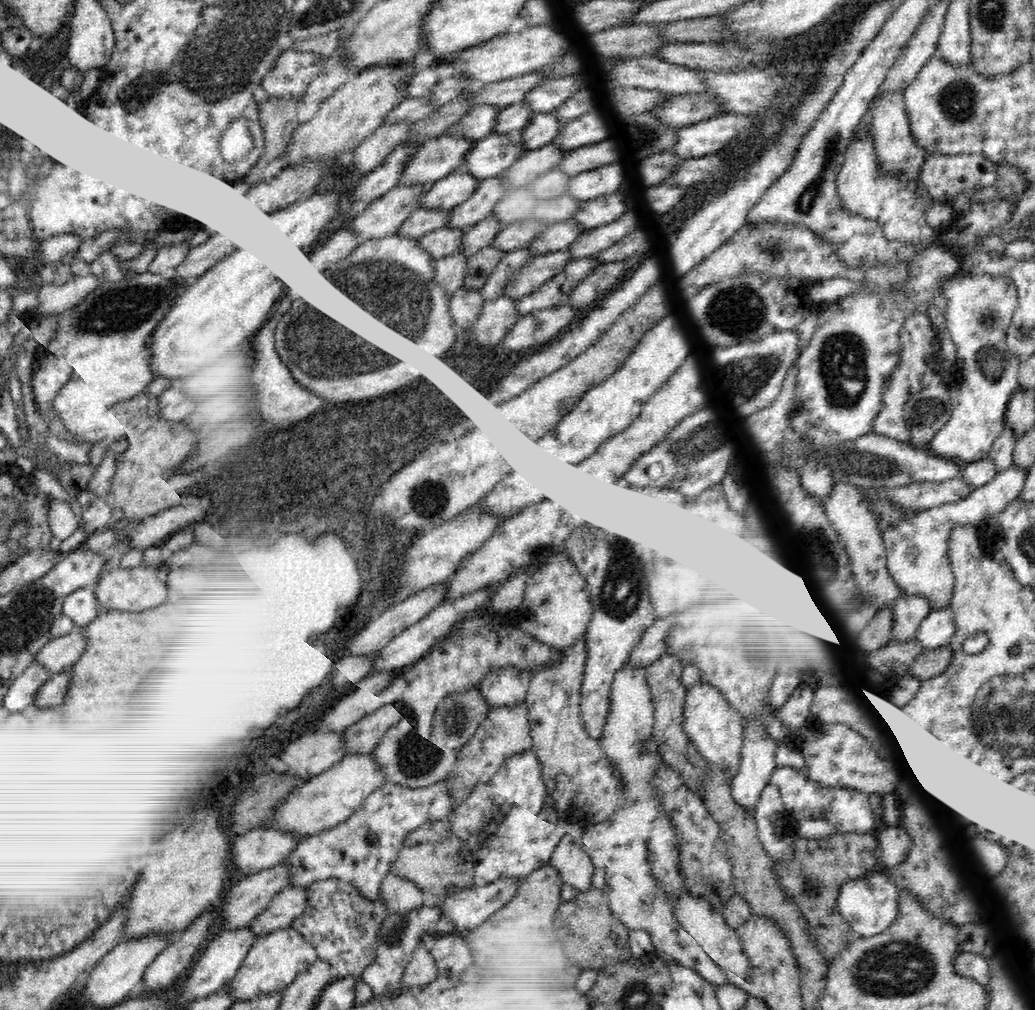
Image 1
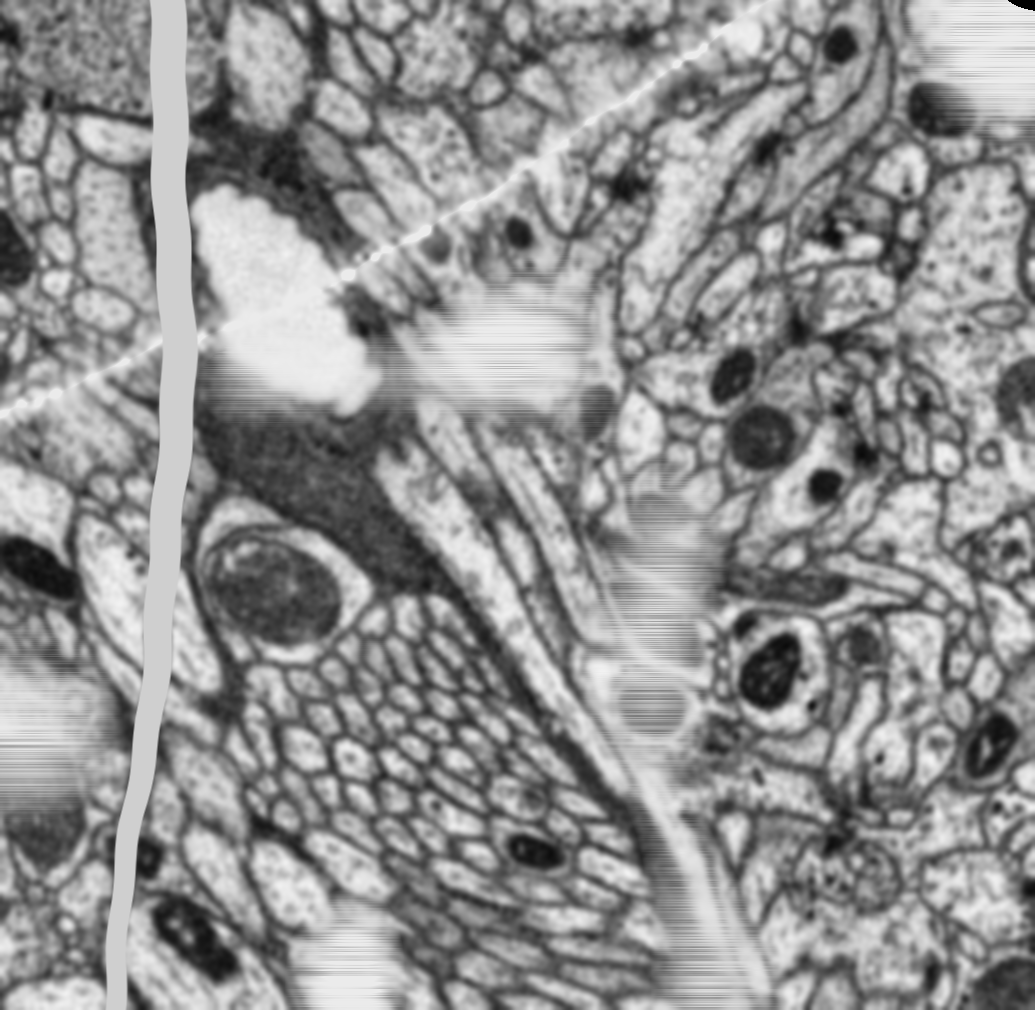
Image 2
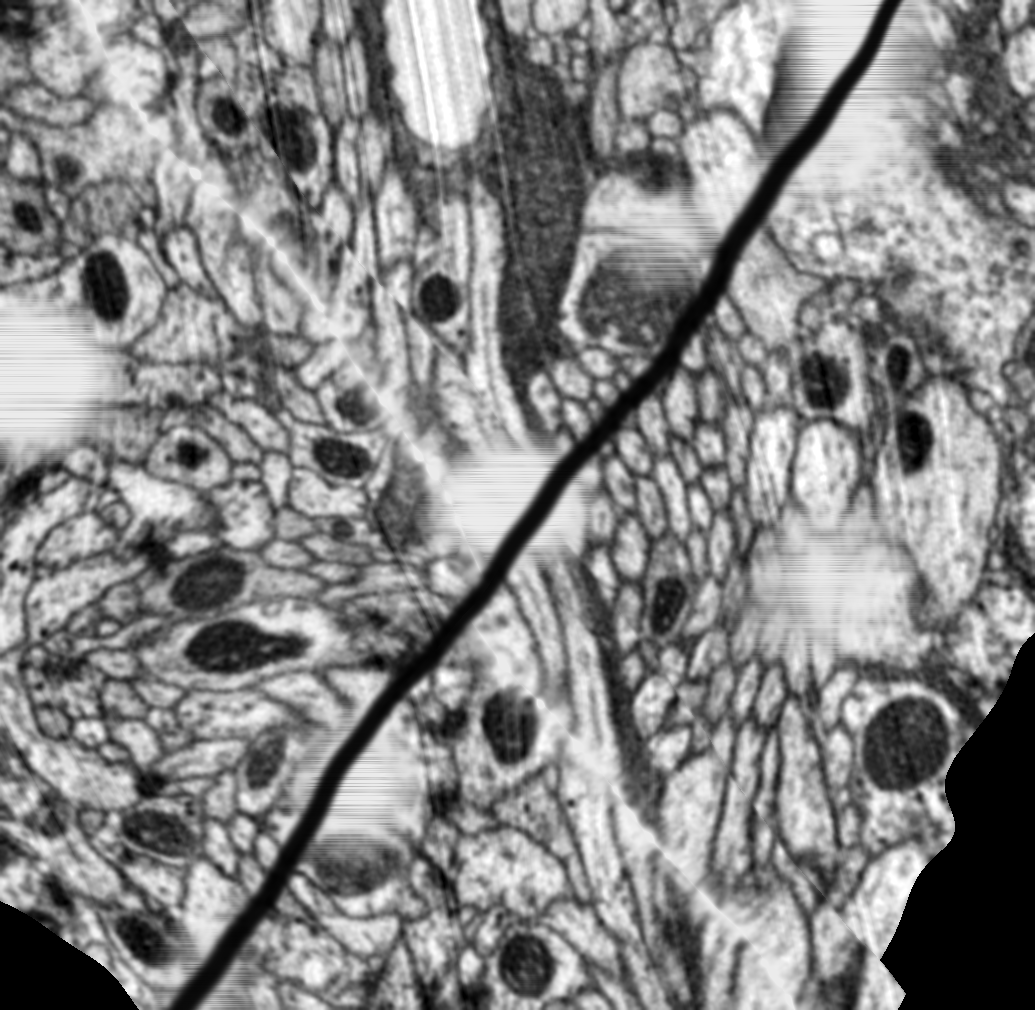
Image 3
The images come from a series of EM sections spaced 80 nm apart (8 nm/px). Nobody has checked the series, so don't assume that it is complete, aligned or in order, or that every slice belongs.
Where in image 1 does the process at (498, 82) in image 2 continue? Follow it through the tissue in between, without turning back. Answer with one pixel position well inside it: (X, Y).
(401, 896)

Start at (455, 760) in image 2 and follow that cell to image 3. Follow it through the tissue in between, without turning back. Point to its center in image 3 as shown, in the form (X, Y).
(619, 483)

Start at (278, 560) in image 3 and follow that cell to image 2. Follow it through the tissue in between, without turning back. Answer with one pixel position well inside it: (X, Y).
(712, 443)

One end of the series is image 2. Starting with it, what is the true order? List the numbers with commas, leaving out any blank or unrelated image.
2, 1, 3

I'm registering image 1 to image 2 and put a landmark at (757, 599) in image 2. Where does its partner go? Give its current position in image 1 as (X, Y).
(804, 443)

